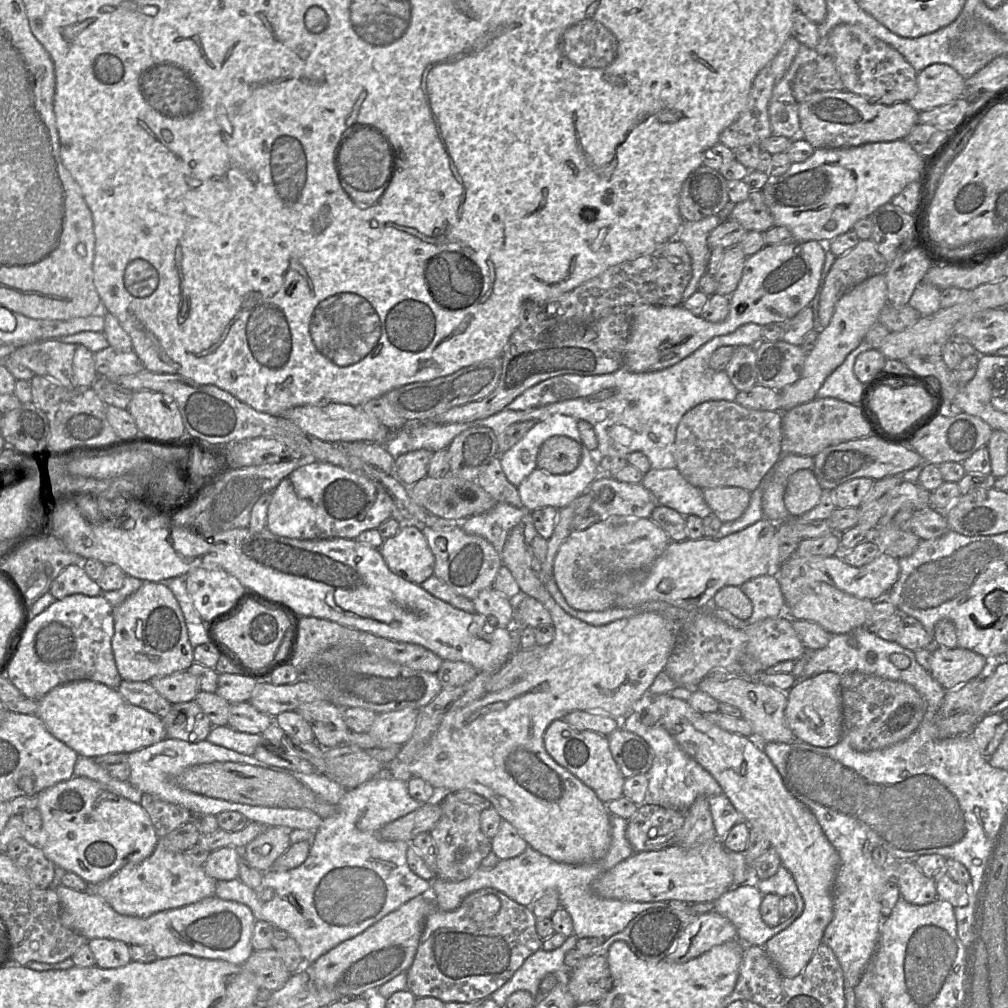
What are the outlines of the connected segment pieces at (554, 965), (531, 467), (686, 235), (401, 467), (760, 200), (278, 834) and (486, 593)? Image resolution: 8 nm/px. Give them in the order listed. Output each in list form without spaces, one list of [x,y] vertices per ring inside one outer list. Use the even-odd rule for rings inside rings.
[[[573,933],[559,947],[551,951],[540,948],[530,955],[514,975],[490,995],[497,1004],[505,1007],[507,998],[515,991],[526,990],[537,1000],[541,997],[539,985],[549,973],[567,971],[564,963],[566,953],[575,948],[578,937]]]
[[[553,414],[538,421],[508,451],[500,454],[500,462],[507,480],[518,487],[536,468],[536,459],[542,443],[551,436],[565,435],[582,442],[578,421],[562,414]]]
[[[718,215],[706,217],[700,221],[686,221],[669,241],[681,241],[687,248],[692,261],[692,277],[682,295],[682,303],[698,291],[698,283],[706,274],[706,255],[710,248],[708,237],[721,223]]]
[[[419,449],[400,455],[394,460],[395,472],[398,479],[405,486],[414,483],[427,476],[428,465],[433,451]]]
[[[751,191],[744,202],[736,204],[728,220],[738,222],[747,231],[761,233],[775,226],[762,191]]]
[[[265,827],[260,835],[242,849],[243,855],[252,867],[267,872],[291,845],[292,830],[288,827]]]
[[[493,587],[487,588],[472,600],[477,613],[494,620],[496,626],[511,628],[514,623],[514,603]]]

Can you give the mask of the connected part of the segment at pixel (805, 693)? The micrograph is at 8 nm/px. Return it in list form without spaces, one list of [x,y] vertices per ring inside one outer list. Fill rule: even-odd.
[[[834,672],[820,673],[799,679],[787,693],[785,720],[797,740],[817,747],[832,747],[844,735],[841,676]]]

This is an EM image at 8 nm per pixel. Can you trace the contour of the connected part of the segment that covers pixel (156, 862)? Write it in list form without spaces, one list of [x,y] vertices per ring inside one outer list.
[[[158,841],[152,854],[138,863],[129,863],[108,879],[89,885],[88,891],[101,896],[119,914],[148,918],[173,908],[196,903],[215,896],[217,881],[210,877],[203,866],[188,861],[183,852],[174,852]]]

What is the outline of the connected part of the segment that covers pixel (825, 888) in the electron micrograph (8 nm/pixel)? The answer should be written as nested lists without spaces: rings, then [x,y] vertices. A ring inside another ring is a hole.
[[[670,694],[653,695],[651,704],[661,710],[659,724],[688,756],[714,777],[741,815],[741,820],[763,831],[770,846],[778,853],[781,864],[792,874],[804,901],[804,910],[789,927],[770,938],[763,947],[783,977],[796,977],[822,943],[824,931],[833,918],[832,887],[840,864],[837,851],[823,833],[815,815],[786,789],[778,770],[763,751],[763,747],[757,745],[754,739],[718,727],[707,720],[704,714],[694,710],[687,701],[674,698]]]

